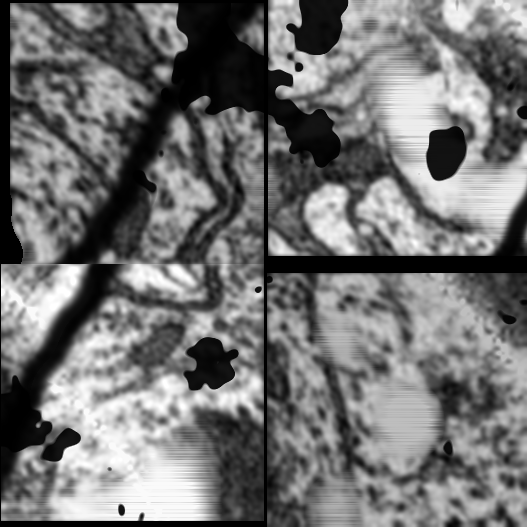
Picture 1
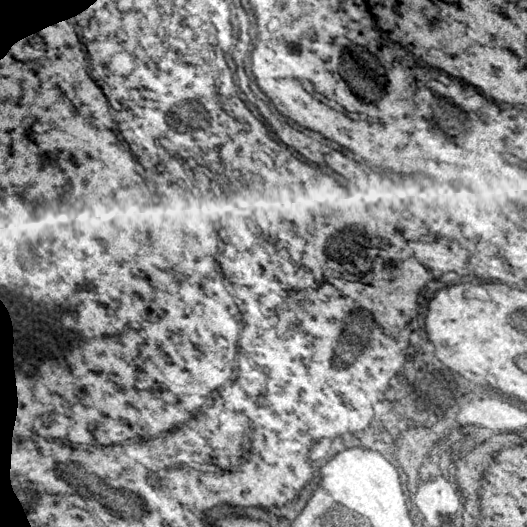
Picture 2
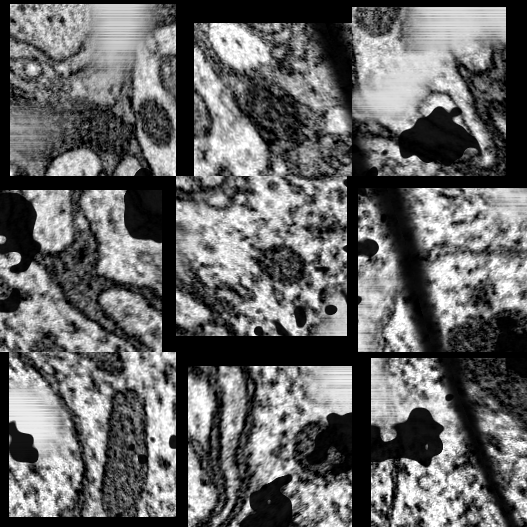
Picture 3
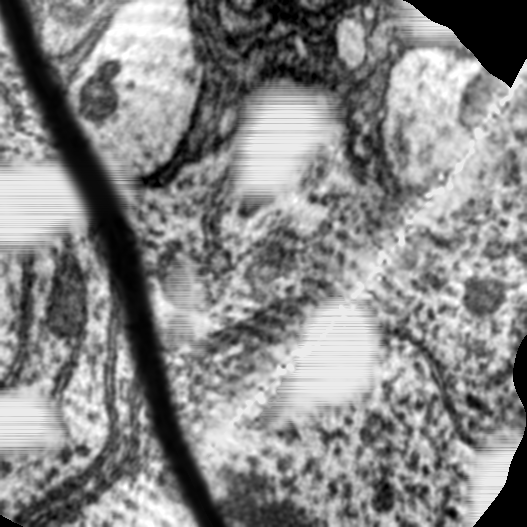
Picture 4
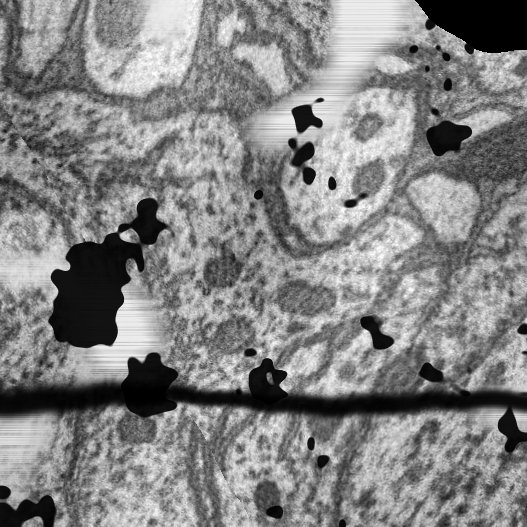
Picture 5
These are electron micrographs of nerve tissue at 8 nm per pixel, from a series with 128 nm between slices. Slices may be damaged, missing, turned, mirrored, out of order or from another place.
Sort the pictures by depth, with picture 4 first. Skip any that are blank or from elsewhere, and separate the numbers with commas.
4, 5, 2, 3, 1

